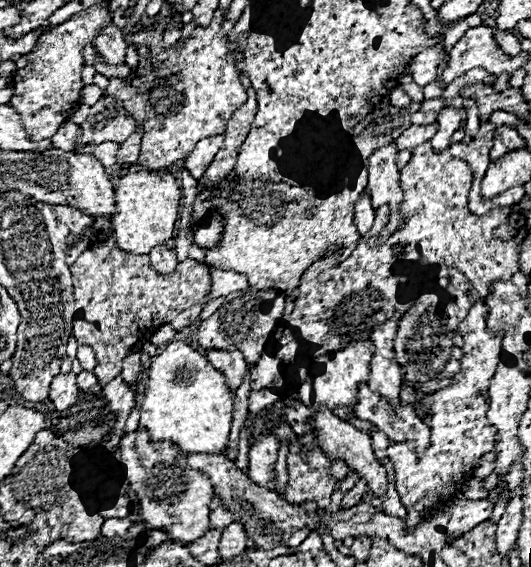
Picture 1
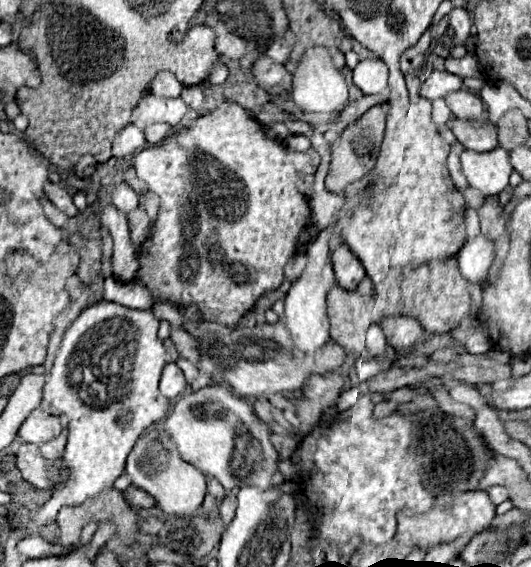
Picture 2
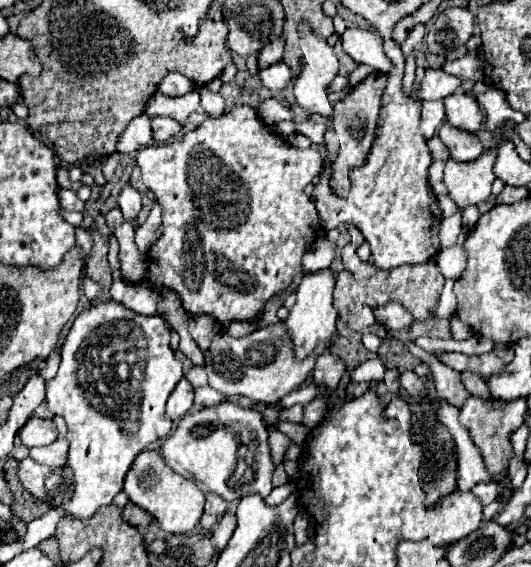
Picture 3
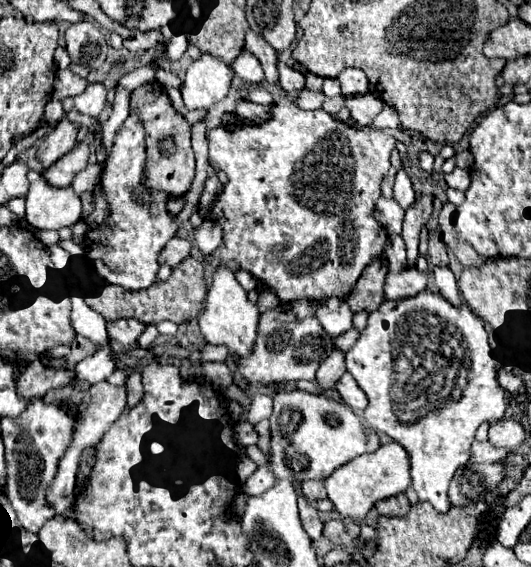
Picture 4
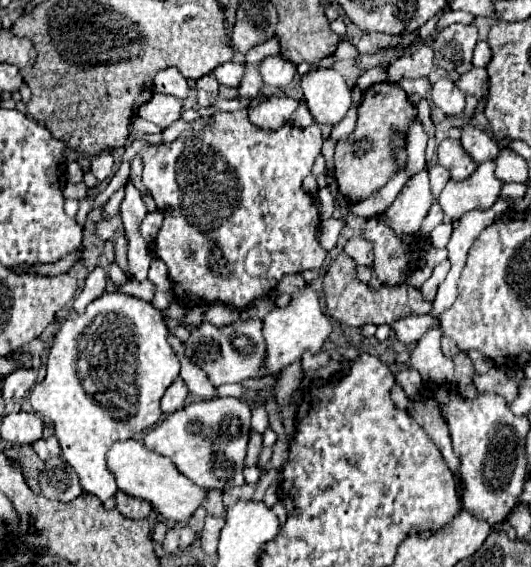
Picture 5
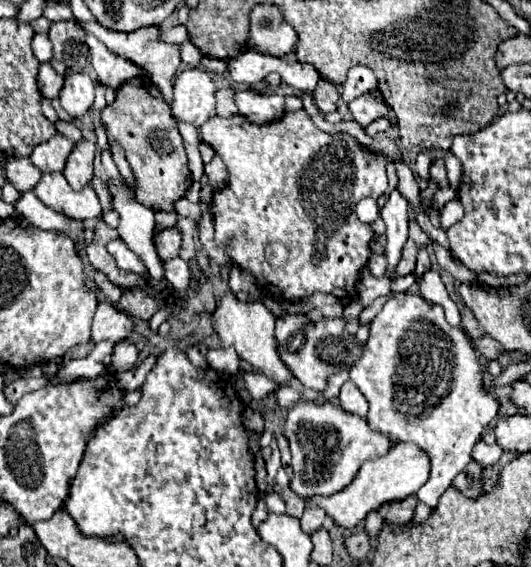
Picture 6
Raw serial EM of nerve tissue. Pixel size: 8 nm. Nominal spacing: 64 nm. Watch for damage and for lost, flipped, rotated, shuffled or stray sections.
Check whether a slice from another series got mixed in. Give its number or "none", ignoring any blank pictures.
1

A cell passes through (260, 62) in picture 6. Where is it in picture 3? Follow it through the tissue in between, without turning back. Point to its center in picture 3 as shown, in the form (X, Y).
(278, 80)

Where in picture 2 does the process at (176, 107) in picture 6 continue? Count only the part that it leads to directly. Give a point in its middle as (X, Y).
(320, 88)

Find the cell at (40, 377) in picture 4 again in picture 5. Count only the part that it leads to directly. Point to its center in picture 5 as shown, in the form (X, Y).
(495, 381)

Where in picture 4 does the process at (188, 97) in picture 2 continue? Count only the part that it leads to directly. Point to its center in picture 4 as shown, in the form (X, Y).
(310, 100)

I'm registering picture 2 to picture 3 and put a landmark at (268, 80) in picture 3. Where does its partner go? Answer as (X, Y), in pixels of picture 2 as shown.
(266, 84)

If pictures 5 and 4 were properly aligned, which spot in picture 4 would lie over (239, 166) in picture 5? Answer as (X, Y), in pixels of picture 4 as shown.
(294, 162)

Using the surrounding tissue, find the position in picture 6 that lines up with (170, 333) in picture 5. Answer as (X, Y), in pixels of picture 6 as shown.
(358, 332)

